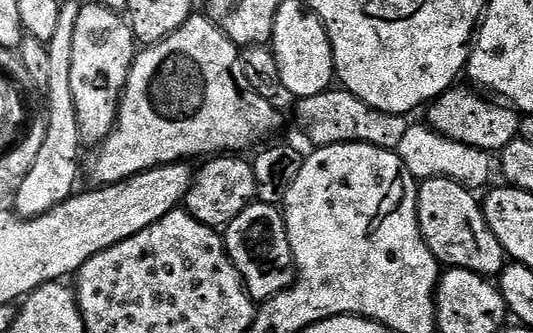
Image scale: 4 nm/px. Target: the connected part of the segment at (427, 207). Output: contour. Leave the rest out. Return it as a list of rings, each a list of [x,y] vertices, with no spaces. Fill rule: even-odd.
[[[449,179],[423,180],[416,193],[418,225],[437,263],[448,269],[457,267],[485,277],[496,277],[506,266],[506,256],[486,221],[481,200],[472,195],[475,194],[469,188]]]

